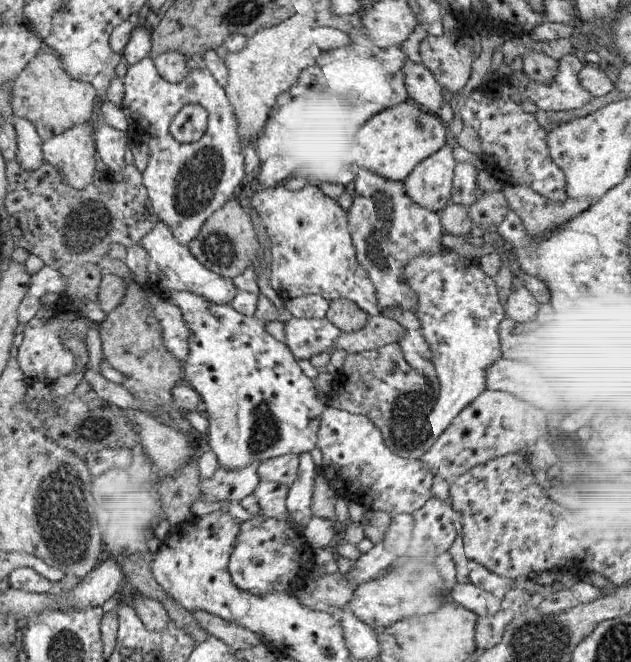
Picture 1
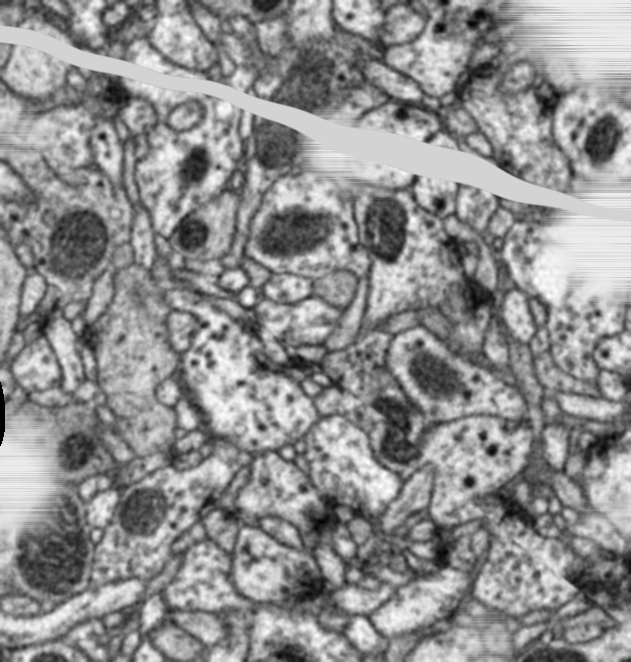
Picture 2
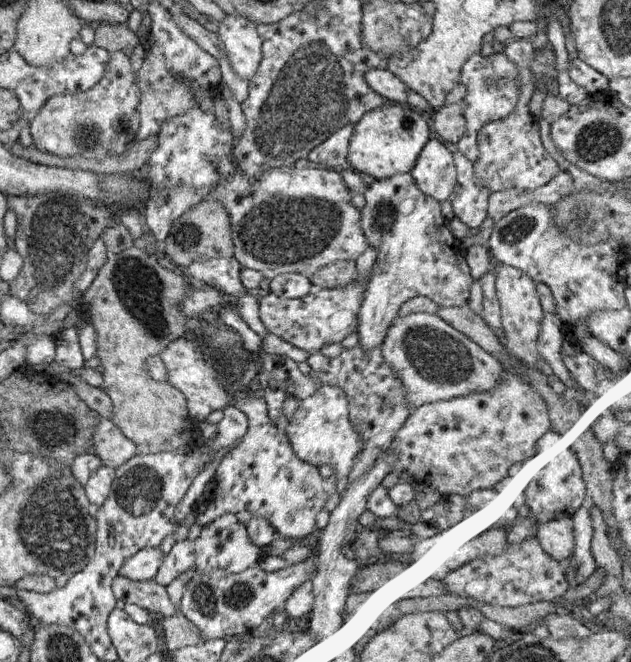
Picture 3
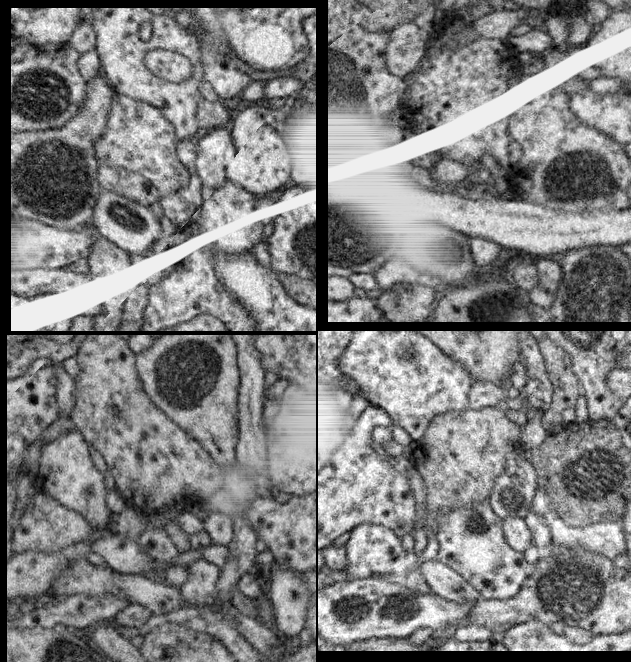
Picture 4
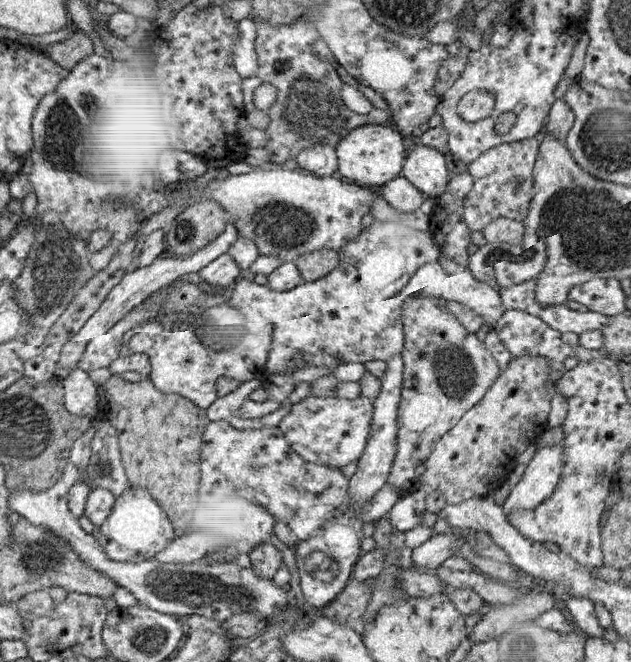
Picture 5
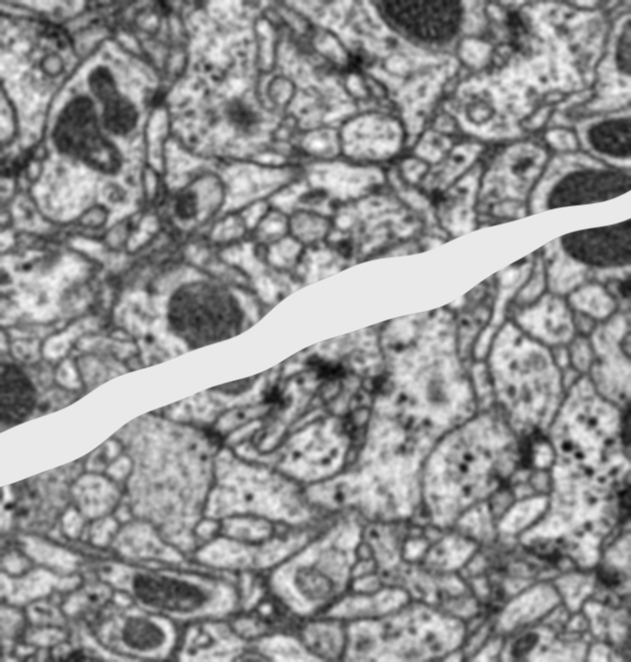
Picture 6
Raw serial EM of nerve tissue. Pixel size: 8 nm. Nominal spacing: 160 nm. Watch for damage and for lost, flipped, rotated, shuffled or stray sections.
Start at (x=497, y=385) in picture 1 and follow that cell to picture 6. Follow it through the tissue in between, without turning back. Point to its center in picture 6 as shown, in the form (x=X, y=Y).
(x=424, y=393)

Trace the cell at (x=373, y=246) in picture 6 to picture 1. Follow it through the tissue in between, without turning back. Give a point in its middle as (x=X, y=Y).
(x=305, y=337)

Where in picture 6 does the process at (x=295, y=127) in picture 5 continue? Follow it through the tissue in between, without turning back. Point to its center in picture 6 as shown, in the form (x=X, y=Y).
(x=320, y=103)

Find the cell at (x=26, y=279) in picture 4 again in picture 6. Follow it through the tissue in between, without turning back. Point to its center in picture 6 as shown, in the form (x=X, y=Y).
(x=551, y=318)

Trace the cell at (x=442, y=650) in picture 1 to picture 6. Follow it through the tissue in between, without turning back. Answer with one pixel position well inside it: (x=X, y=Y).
(x=397, y=658)

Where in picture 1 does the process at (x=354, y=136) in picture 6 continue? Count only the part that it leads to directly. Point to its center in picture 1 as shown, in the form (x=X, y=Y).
(x=395, y=142)

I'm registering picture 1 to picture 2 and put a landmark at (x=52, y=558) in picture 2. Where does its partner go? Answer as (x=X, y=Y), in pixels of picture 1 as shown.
(x=64, y=539)

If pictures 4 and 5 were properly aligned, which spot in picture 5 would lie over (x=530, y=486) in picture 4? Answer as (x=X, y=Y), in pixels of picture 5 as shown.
(x=91, y=448)

